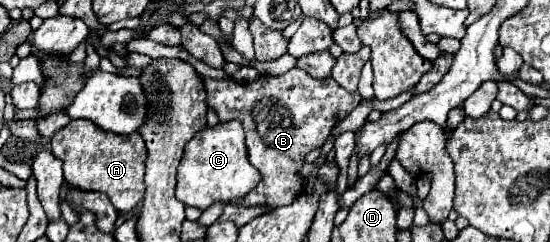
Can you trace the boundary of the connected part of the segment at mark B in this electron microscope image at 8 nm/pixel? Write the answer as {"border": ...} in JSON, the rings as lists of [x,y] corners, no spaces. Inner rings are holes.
{"border":[[[293,68],[281,76],[261,76],[255,82],[225,82],[225,80],[205,80],[207,88],[207,104],[217,110],[219,120],[241,120],[245,128],[245,138],[247,138],[247,152],[251,164],[261,172],[261,182],[257,188],[253,188],[243,200],[231,200],[233,206],[261,206],[267,210],[291,204],[303,190],[305,190],[305,178],[301,176],[301,168],[305,166],[305,156],[317,148],[323,146],[323,142],[329,138],[331,130],[339,120],[343,120],[361,100],[359,92],[347,92],[341,88],[333,78],[327,80],[317,80],[311,78],[307,72]]]}

